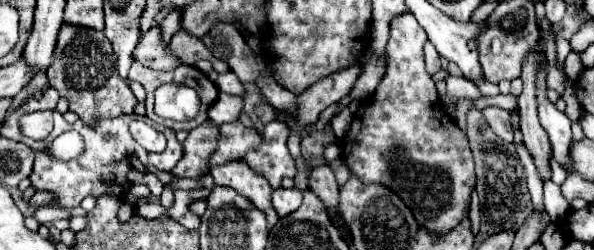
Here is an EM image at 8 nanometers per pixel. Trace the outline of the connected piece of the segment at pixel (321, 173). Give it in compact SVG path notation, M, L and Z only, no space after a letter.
M327 164L315 167L310 174L310 190L326 204L328 210L334 210L340 218L338 212L338 184L336 178Z

